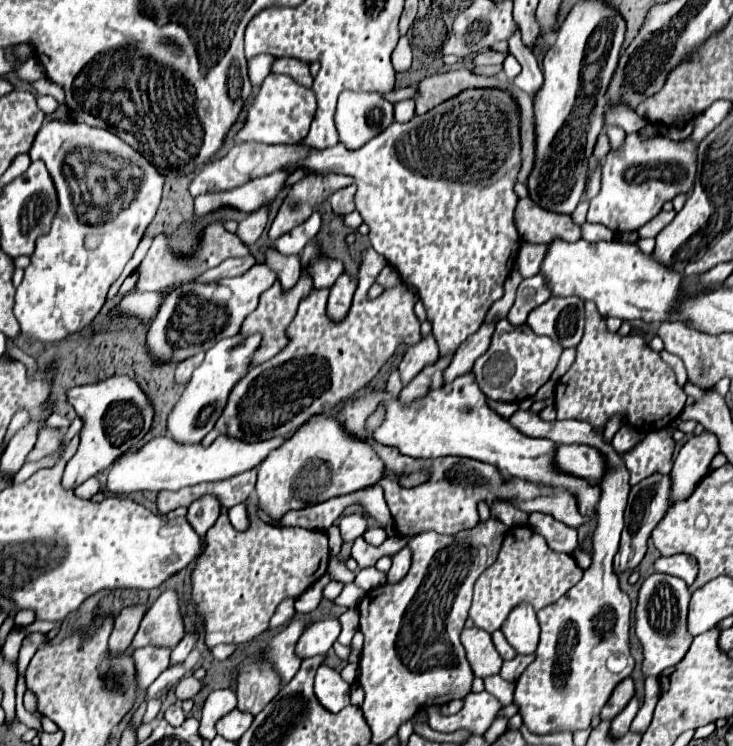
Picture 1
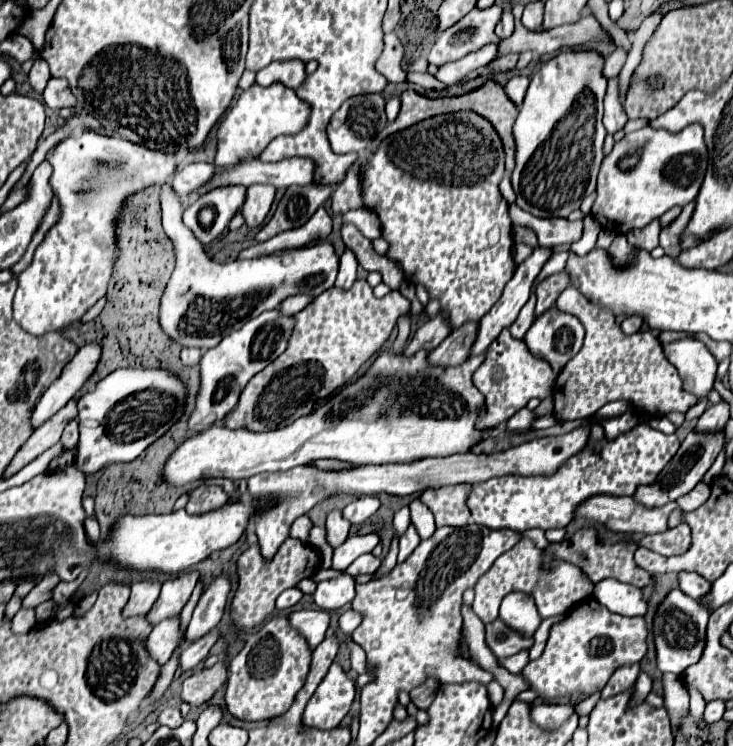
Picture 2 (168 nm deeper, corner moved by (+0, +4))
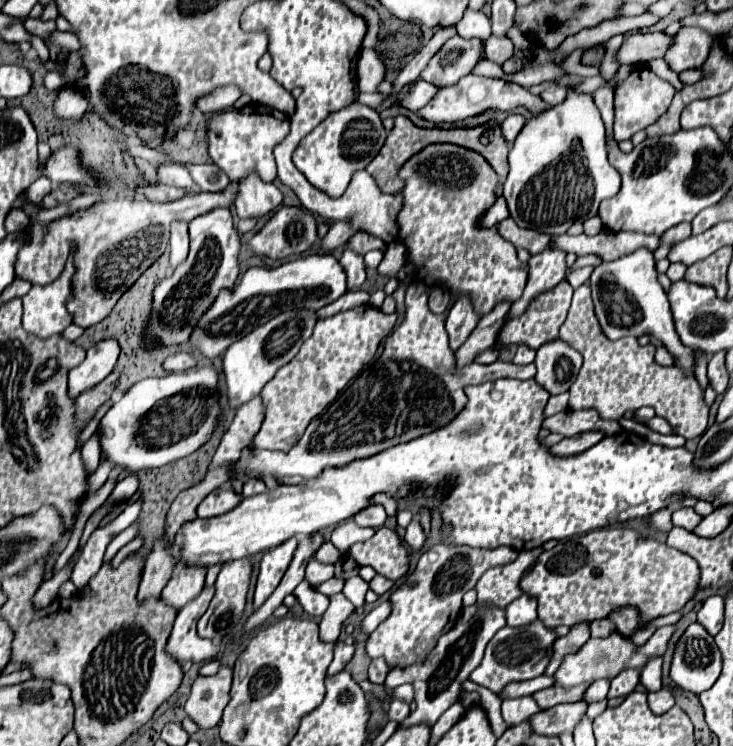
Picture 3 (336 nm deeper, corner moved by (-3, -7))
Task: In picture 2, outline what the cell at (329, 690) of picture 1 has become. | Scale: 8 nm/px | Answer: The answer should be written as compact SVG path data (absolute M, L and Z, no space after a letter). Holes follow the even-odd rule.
M333 663L309 699L303 723L319 729L337 727L347 715L351 703L355 699L355 683L345 675L339 663Z

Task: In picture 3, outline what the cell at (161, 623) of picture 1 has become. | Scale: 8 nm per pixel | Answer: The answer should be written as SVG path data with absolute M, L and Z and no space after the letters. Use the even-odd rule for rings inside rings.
M184 568L176 570L168 584L164 586L164 600L172 604L174 608L182 608L186 602L196 598L200 590L204 588L204 578L206 578L206 568Z

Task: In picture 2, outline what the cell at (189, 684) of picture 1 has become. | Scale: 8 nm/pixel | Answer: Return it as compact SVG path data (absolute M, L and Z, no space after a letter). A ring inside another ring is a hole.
M217 661L209 669L201 669L187 677L181 685L181 697L189 705L201 705L213 697L213 693L225 683L227 679L227 667Z

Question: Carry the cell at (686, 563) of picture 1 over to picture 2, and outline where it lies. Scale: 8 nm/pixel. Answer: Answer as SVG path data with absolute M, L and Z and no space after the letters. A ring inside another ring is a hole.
M677 573L677 575L679 575L679 589L693 599L701 599L711 587L711 583L707 579L701 579L699 573Z

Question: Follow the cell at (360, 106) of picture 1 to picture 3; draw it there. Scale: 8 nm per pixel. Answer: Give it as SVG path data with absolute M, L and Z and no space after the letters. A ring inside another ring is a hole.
M350 104L338 112L332 112L320 126L316 126L294 150L292 162L310 180L312 186L320 188L330 198L338 198L350 184L352 174L364 170L380 152L384 140L386 130L378 112L362 104Z

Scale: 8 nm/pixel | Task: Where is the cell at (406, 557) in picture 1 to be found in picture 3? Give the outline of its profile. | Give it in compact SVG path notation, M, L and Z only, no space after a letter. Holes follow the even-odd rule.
M412 518L412 522L408 524L404 540L406 540L406 544L408 544L412 550L420 550L420 548L422 548L422 544L424 544L424 540L426 540L426 534L424 534L418 518Z

